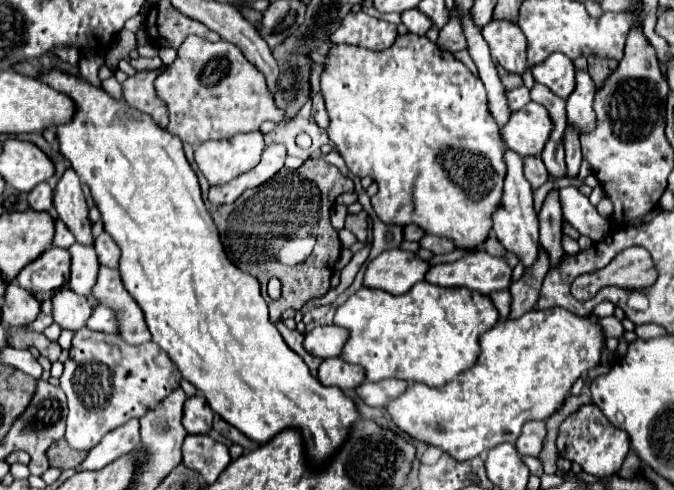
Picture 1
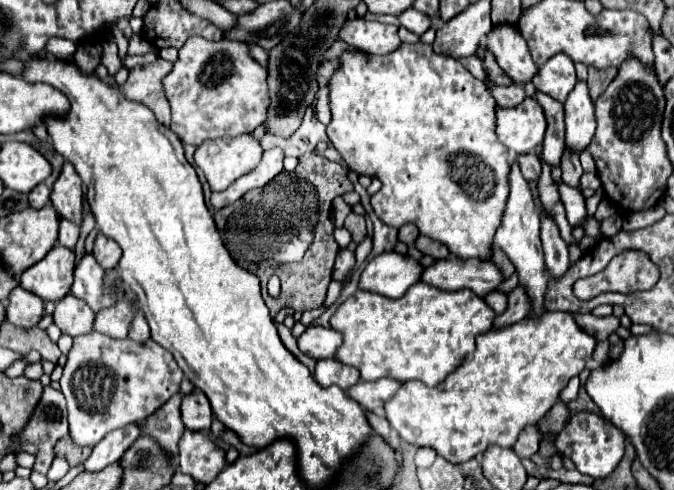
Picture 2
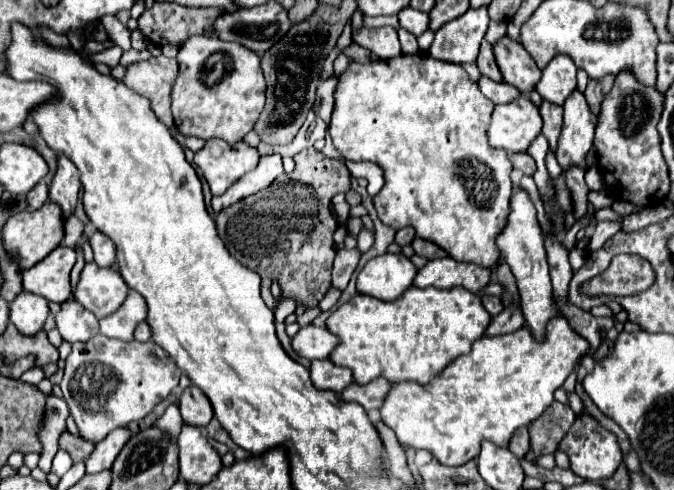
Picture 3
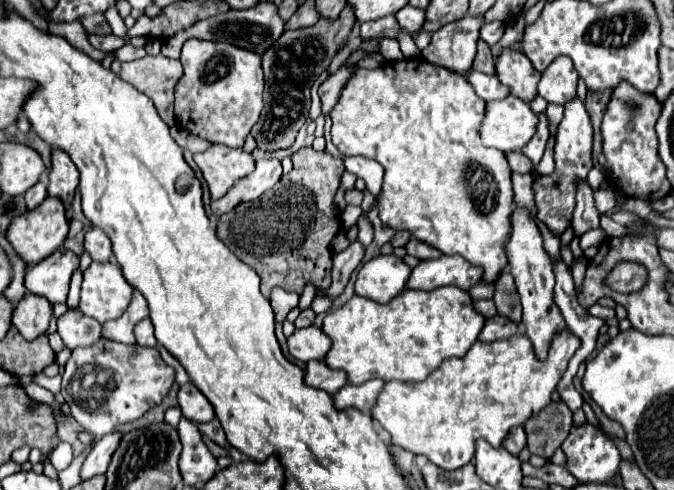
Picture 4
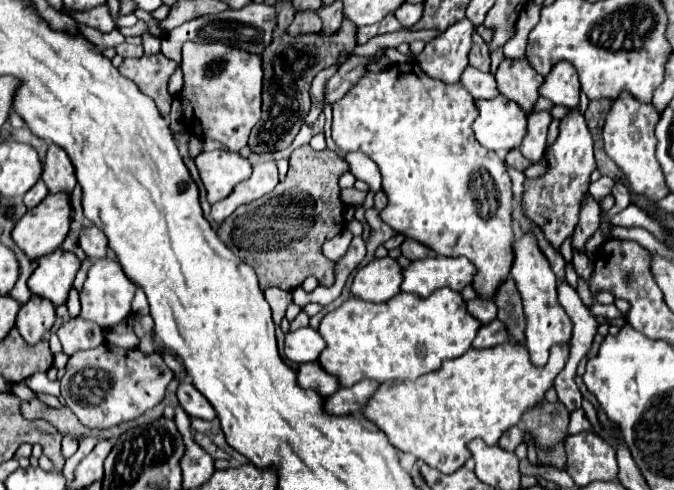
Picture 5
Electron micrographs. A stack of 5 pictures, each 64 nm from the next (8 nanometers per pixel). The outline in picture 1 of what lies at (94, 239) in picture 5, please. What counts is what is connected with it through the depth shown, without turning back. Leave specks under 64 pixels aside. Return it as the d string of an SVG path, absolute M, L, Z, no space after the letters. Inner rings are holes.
M102 232L102 234L94 240L94 250L96 250L98 262L100 262L102 266L118 268L120 248L118 248L118 244L112 240L112 236L108 236L106 232Z

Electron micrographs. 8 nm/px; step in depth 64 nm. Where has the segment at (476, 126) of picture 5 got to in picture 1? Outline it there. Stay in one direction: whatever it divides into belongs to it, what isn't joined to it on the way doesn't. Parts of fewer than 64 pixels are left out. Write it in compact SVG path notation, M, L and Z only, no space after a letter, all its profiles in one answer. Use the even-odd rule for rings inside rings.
M528 102L522 110L510 112L510 120L508 124L504 124L500 128L500 136L506 142L508 148L512 148L514 152L518 152L520 156L536 156L542 152L548 136L552 132L552 120L548 120L548 112L544 106L536 104L536 102Z

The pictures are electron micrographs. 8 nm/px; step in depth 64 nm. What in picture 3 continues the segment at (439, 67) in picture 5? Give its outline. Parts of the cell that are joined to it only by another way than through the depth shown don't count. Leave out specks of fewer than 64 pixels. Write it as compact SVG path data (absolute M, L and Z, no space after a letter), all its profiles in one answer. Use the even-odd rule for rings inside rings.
M486 8L468 10L456 20L450 20L440 30L436 30L434 42L426 52L430 58L452 62L452 64L468 64L478 56L480 42L488 28L488 12Z

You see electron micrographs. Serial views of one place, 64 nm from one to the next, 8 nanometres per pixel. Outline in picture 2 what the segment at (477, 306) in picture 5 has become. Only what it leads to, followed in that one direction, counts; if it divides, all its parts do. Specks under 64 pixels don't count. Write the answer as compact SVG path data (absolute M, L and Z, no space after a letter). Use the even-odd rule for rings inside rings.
M490 292L490 294L486 294L486 296L484 296L484 302L486 302L486 304L488 304L496 314L500 314L500 312L504 312L508 298L506 298L506 294Z

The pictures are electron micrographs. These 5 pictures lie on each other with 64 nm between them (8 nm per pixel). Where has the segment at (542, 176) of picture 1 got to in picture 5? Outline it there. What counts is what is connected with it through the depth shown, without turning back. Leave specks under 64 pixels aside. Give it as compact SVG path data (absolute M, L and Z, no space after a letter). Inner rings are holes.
M514 148L514 150L510 150L510 152L506 154L506 164L512 166L512 168L516 168L516 170L520 170L520 172L524 172L532 162L530 162L528 158L524 158L518 148Z

